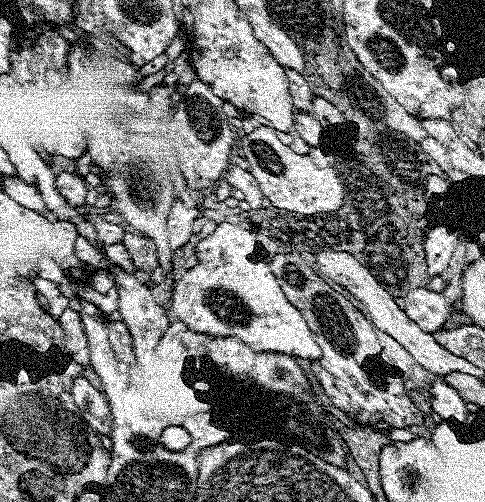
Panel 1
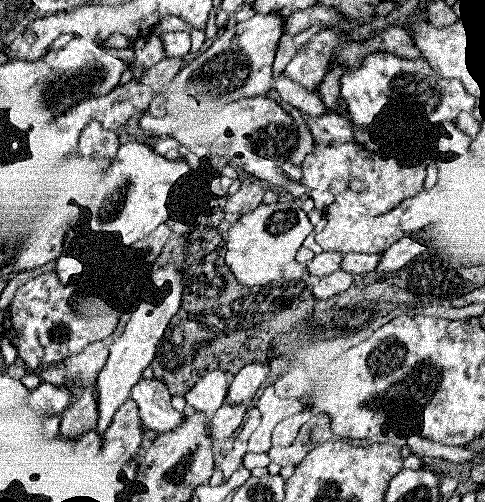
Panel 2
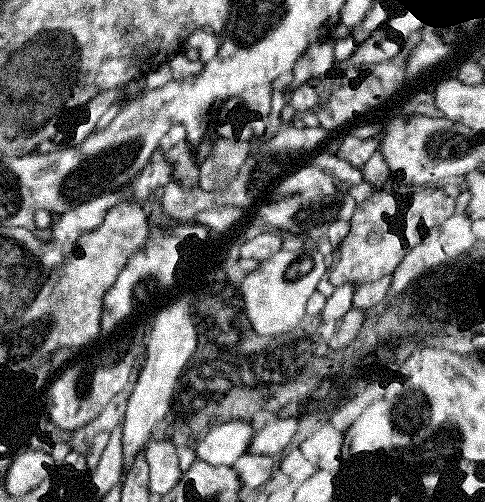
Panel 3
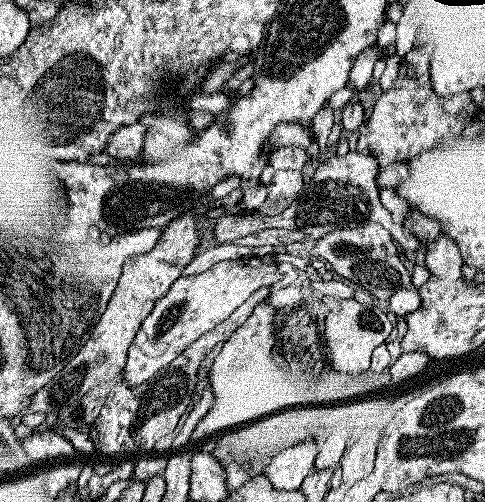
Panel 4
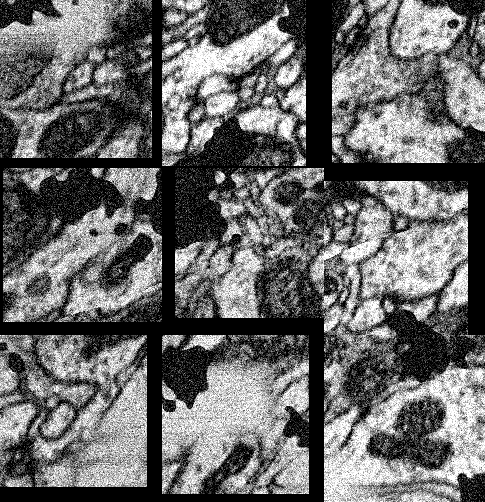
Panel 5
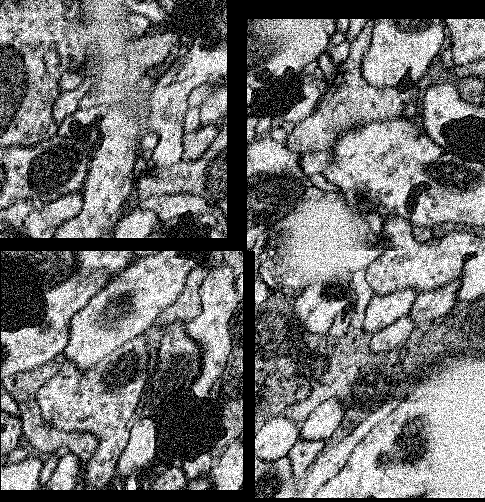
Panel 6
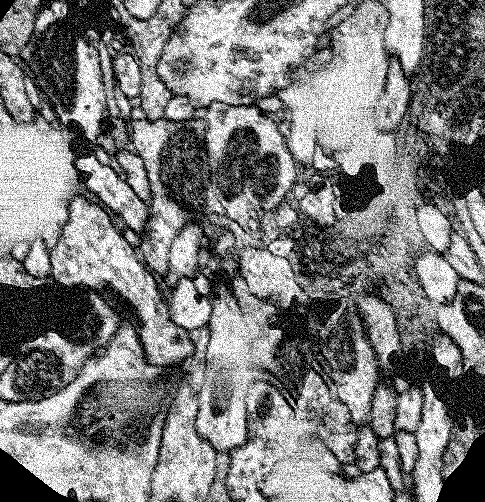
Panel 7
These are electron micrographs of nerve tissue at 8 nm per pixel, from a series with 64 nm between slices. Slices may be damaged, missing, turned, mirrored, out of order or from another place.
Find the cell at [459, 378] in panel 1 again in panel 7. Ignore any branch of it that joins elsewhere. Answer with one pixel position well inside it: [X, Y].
[295, 346]

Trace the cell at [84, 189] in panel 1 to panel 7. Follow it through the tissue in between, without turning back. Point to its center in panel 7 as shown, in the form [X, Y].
[127, 70]

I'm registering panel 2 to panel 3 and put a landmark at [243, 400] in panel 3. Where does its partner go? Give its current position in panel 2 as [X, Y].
[227, 342]

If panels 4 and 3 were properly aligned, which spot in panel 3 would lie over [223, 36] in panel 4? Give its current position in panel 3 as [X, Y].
[197, 5]

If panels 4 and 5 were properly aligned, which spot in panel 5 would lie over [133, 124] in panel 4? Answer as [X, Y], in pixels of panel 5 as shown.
[88, 62]

